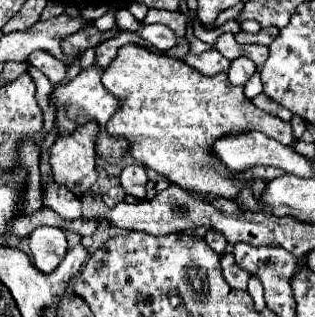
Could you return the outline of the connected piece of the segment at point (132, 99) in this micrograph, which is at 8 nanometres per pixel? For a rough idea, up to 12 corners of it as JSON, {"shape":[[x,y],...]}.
{"shape":[[128,44],[102,74],[122,100],[106,130],[206,200],[264,178],[214,162],[224,134],[294,146],[226,72]]}

